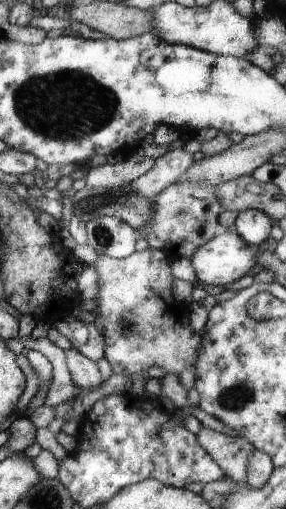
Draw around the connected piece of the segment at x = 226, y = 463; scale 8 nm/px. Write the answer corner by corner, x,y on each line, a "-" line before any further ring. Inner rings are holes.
202,426
198,441
236,485
247,479
247,457
256,447
246,438
233,438

